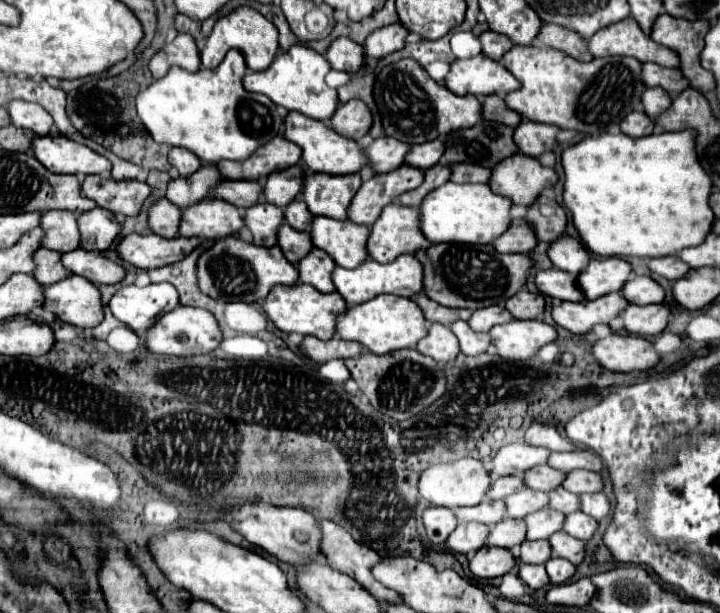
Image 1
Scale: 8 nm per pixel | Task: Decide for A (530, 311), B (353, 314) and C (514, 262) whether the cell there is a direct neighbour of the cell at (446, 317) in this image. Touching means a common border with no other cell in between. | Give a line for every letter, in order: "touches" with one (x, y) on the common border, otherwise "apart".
A: apart
B: touches (421, 310)
C: touches (439, 302)

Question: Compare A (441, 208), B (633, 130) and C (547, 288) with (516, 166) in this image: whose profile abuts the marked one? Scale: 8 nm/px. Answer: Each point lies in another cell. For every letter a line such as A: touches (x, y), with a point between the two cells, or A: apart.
A: touches (501, 194)
B: apart
C: apart

